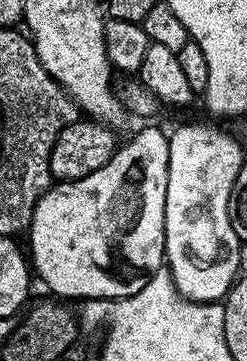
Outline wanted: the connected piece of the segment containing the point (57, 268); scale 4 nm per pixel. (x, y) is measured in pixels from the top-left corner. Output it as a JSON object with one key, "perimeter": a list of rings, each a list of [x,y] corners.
{"perimeter":[[[149,124],[146,130],[141,130],[129,143],[118,145],[117,151],[111,156],[111,160],[107,164],[103,164],[103,168],[99,168],[99,172],[91,172],[91,176],[83,176],[79,180],[71,180],[70,182],[57,182],[56,184],[50,185],[49,189],[46,190],[43,197],[38,200],[33,209],[33,219],[29,221],[29,229],[27,231],[27,239],[29,238],[29,250],[28,253],[31,255],[31,266],[37,274],[54,290],[56,297],[61,300],[71,300],[69,298],[85,298],[84,300],[116,300],[119,298],[130,298],[135,296],[135,292],[139,292],[143,288],[143,284],[147,284],[147,280],[154,274],[155,271],[162,269],[166,265],[165,261],[165,205],[167,204],[167,176],[169,175],[169,134],[166,131],[156,130],[155,127]]]}

